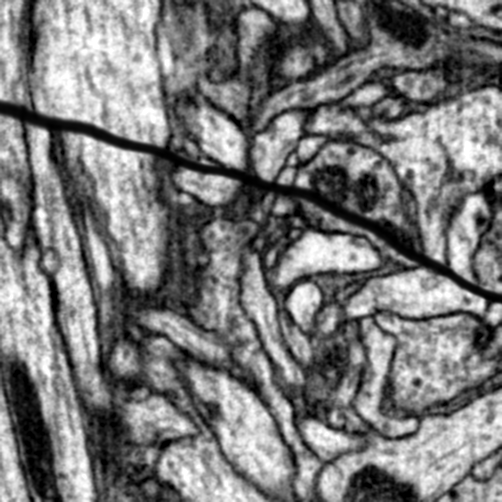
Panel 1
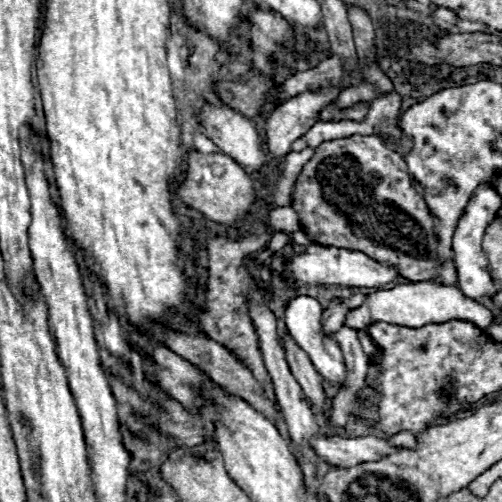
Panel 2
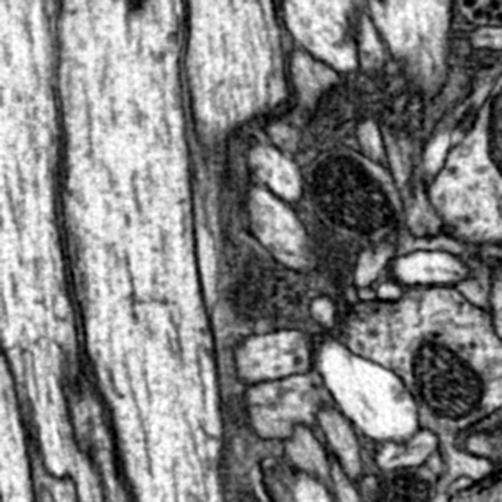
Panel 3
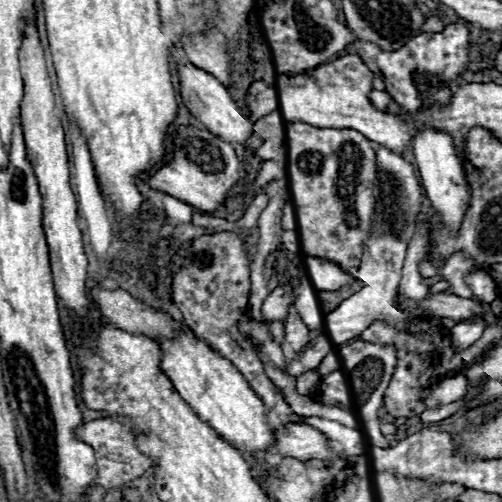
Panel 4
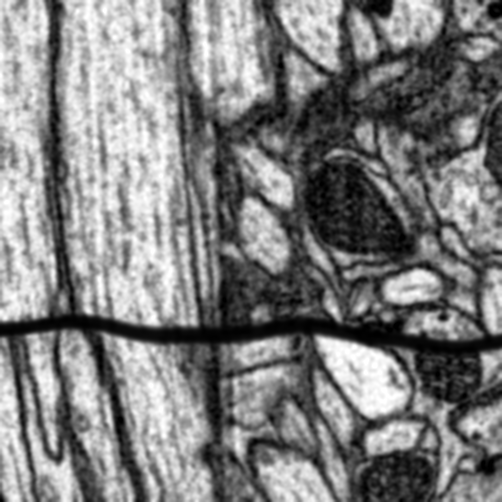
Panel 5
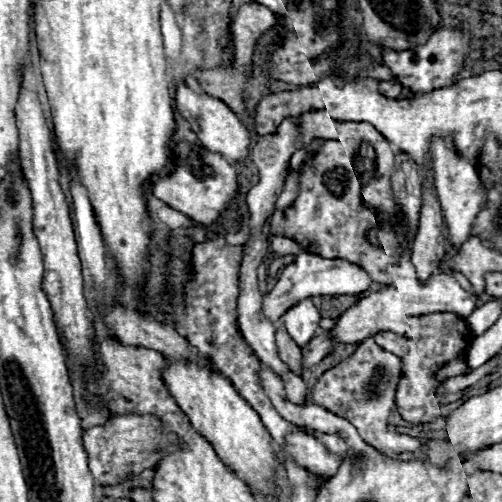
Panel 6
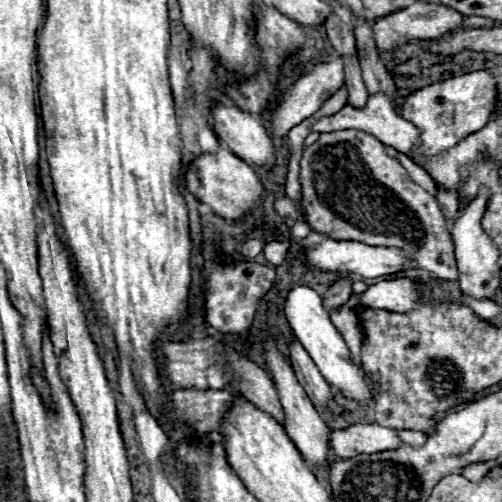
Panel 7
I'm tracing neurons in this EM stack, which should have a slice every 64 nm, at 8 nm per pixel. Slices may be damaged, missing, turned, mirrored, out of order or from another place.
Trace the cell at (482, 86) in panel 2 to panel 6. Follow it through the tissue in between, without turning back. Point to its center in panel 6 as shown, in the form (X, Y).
(496, 103)

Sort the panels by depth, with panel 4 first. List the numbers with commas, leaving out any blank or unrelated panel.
4, 6, 1, 2, 7, 5, 3

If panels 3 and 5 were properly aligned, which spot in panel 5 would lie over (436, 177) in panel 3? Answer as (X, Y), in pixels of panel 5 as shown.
(436, 188)

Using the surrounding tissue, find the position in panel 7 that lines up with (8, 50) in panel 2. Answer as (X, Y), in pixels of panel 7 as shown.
(4, 39)

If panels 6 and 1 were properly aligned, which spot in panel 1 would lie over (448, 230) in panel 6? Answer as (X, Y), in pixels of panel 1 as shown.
(448, 253)

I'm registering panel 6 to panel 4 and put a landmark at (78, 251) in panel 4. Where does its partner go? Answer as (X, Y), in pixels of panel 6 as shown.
(71, 257)

